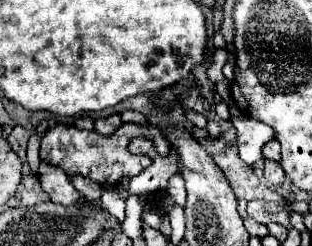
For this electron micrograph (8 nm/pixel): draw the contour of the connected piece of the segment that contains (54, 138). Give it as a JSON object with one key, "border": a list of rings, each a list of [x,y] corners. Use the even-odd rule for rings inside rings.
{"border":[[[55,124],[53,128],[49,128],[43,134],[39,156],[45,158],[45,162],[53,162],[53,164],[61,166],[65,170],[65,174],[69,174],[69,176],[81,174],[81,176],[87,176],[87,178],[111,188],[123,176],[137,176],[139,172],[143,172],[151,164],[149,156],[129,152],[129,142],[137,136],[149,138],[153,142],[155,150],[161,156],[165,156],[169,152],[169,142],[165,140],[165,136],[159,128],[143,128],[143,126],[137,126],[137,124],[121,124],[121,128],[113,136],[101,136],[95,130],[79,130],[71,124]]]}

